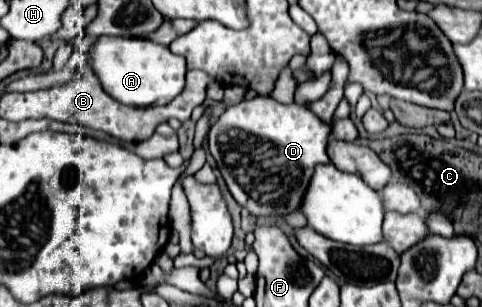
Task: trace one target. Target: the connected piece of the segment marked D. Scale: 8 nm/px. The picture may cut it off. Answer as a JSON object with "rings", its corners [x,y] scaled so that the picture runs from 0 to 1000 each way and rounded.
{"rings":[[[525,316],[471,349],[450,381],[450,394],[438,407],[429,440],[429,485],[442,505],[450,550],[459,557],[471,596],[475,629],[488,642],[488,655],[500,674],[512,674],[517,694],[525,700],[566,700],[566,694],[591,700],[620,681],[654,537],[683,531],[678,511],[683,433],[687,414],[629,342],[616,336],[591,342],[562,316]]]}

